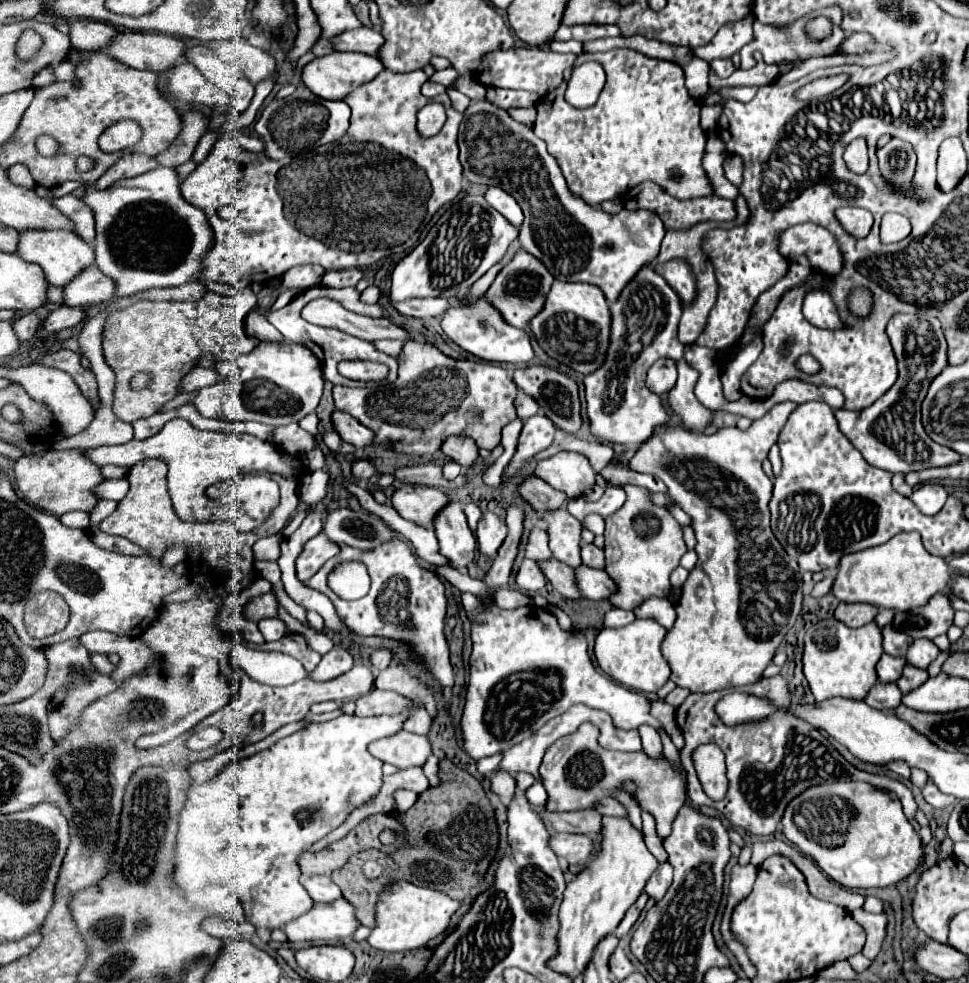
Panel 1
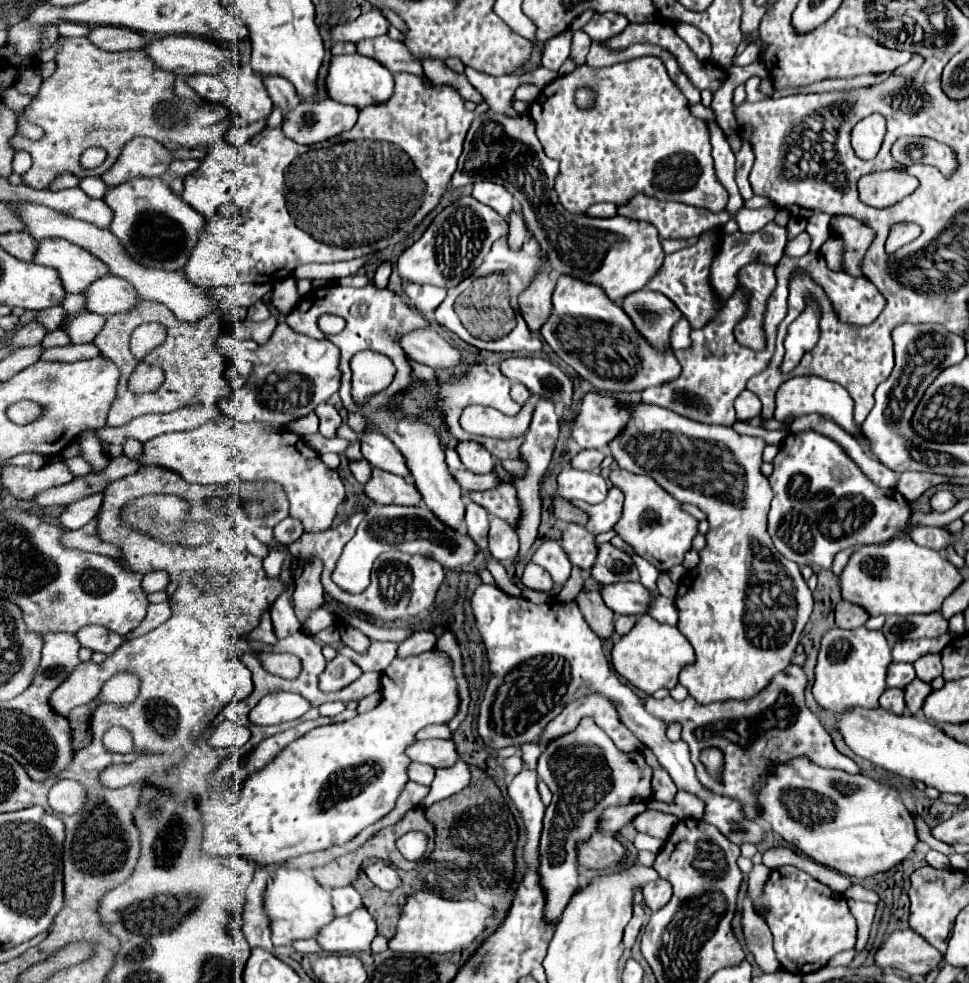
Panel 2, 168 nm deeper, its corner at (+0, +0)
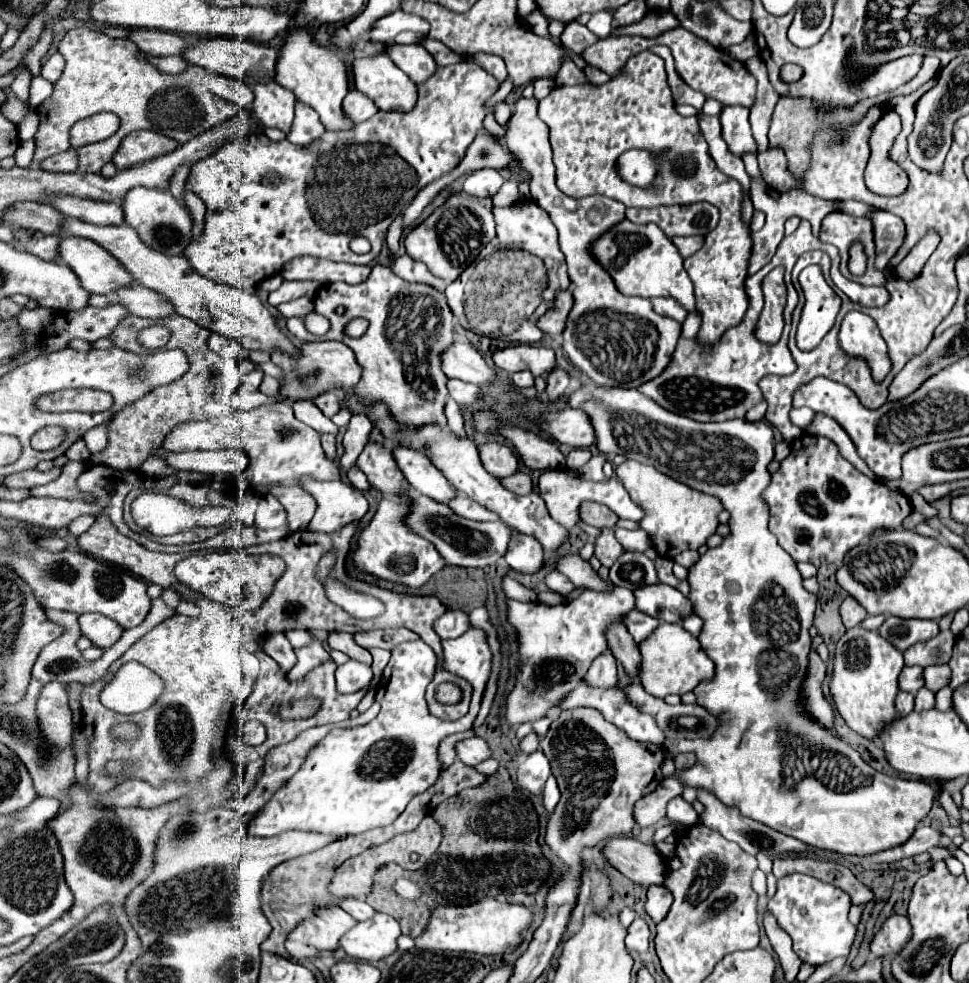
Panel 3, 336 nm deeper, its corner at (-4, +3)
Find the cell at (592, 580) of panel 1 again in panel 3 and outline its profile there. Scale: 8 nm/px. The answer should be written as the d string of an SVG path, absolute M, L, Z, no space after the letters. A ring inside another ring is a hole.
M666 583L640 587L634 595L636 609L646 611L648 615L654 615L656 619L662 619L666 623L682 623L694 613L692 601Z

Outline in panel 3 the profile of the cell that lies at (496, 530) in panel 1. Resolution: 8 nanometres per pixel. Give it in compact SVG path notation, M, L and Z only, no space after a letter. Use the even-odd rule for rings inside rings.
M514 533L514 543L510 543L510 551L504 561L520 573L534 575L544 569L544 549L536 539Z

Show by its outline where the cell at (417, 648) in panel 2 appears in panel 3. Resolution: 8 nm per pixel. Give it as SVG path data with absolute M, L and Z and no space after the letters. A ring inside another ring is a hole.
M450 609L446 611L436 623L434 623L434 629L438 631L440 639L446 639L446 637L460 637L464 631L470 629L470 617L466 611L460 611L460 609Z

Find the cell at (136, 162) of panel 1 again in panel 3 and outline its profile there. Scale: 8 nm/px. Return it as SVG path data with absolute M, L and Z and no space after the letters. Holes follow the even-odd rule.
M148 129L132 131L130 135L124 137L124 141L120 143L112 161L116 163L118 169L126 169L126 167L132 167L136 163L148 161L152 157L170 153L176 147L178 147L178 143L162 133L148 131Z

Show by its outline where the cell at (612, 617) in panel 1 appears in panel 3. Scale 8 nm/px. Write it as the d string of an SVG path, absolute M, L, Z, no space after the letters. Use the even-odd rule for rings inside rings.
M634 609L630 613L630 619L626 619L626 629L634 637L636 643L642 643L644 639L648 639L658 625L660 625L658 619L650 617L650 615L646 615L646 613L638 611L638 609Z

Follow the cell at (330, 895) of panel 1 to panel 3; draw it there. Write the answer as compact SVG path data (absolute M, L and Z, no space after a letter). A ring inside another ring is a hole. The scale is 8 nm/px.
M342 899L342 901L338 901L338 905L346 911L346 913L350 913L356 921L368 921L368 919L372 919L374 917L374 909L366 903L366 899Z

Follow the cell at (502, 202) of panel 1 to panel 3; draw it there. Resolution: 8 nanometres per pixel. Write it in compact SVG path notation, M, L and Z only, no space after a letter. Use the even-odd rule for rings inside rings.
M478 169L464 181L464 191L476 197L490 197L502 187L504 179L496 169Z

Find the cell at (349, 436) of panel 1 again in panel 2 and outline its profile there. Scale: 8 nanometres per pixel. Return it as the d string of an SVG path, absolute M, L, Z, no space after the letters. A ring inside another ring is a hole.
M366 432L366 434L362 434L360 440L362 440L360 442L362 444L362 456L374 468L388 470L388 472L404 476L408 482L412 482L402 454L398 452L398 448L388 438L384 438L380 432Z

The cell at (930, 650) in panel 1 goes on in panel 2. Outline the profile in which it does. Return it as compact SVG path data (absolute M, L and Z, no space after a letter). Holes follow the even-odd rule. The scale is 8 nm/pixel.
M926 654L914 662L916 676L922 678L924 682L932 682L936 676L942 674L942 664L940 664L940 654Z

